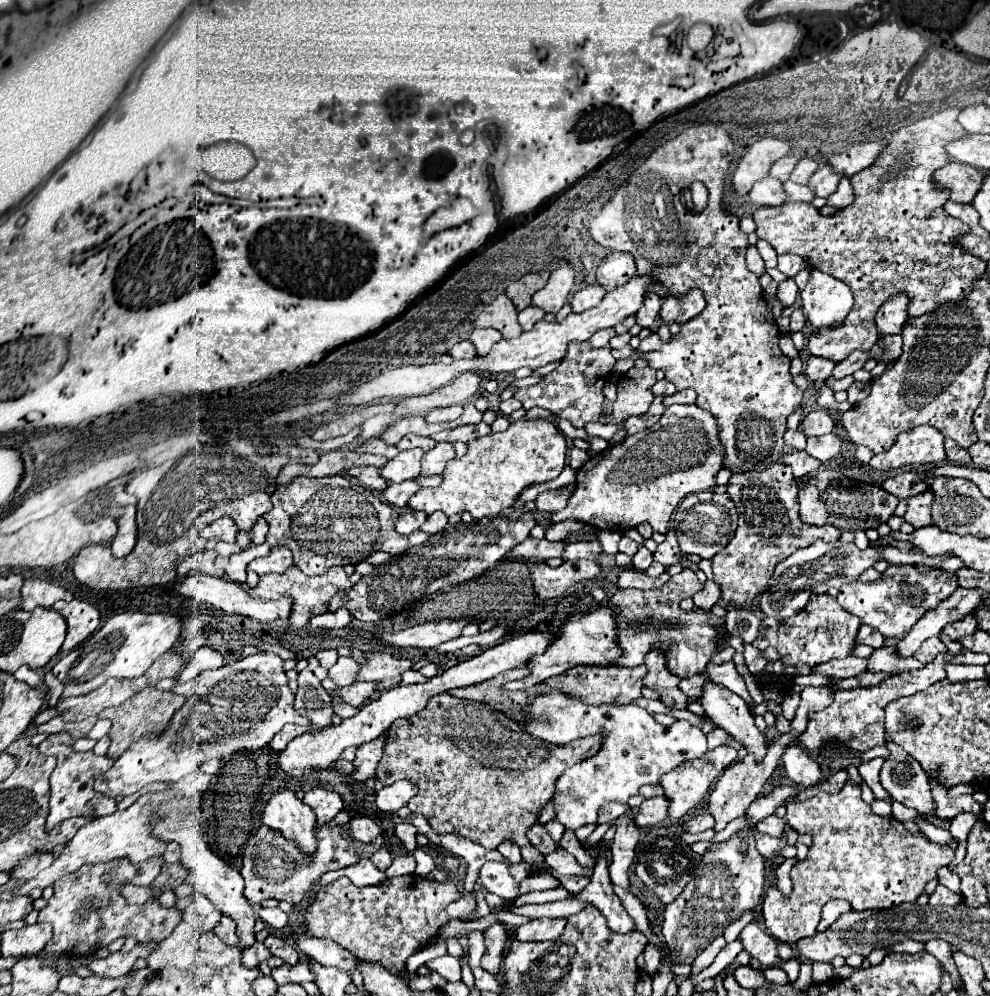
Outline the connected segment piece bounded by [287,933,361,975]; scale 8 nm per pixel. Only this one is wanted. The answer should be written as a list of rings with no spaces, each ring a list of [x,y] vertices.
[[[287,933],[289,937],[293,937],[299,945],[299,949],[315,959],[317,963],[325,965],[325,967],[335,967],[335,969],[343,969],[347,971],[349,975],[353,975],[353,971],[359,971],[359,963],[347,949],[339,947],[335,941],[329,941],[329,939],[315,939],[315,937],[309,937],[305,933]]]

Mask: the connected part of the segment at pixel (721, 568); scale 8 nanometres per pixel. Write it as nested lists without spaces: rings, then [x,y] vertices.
[[[773,463],[757,473],[733,475],[727,493],[737,505],[739,527],[729,545],[713,557],[713,573],[715,583],[721,587],[721,599],[731,605],[751,605],[751,601],[765,591],[775,565],[797,549],[809,547],[817,539],[835,541],[839,537],[835,527],[813,527],[799,519],[797,481],[791,467],[783,463]]]

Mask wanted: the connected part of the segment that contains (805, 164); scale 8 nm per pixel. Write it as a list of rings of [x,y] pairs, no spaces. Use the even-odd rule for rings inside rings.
[[[801,159],[801,161],[795,165],[793,173],[791,173],[791,181],[799,183],[799,185],[807,185],[809,175],[811,175],[815,169],[817,169],[817,163],[815,163],[813,159]]]

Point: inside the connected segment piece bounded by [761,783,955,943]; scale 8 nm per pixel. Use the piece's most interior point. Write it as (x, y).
(847, 858)

